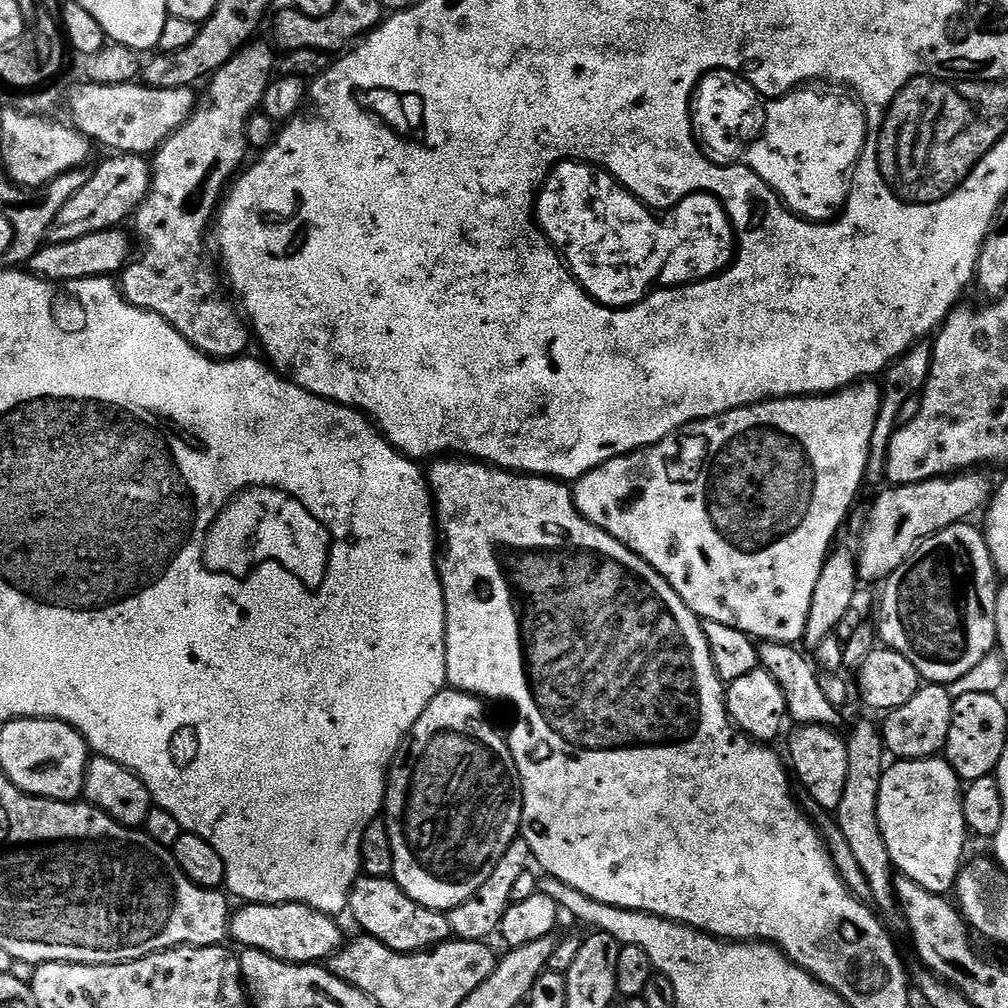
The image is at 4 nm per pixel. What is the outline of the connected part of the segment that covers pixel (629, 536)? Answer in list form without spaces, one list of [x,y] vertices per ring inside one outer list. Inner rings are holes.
[[[869,378],[859,384],[851,384],[841,392],[830,392],[827,396],[794,396],[787,400],[765,400],[762,404],[751,404],[738,410],[730,410],[709,420],[696,420],[670,433],[662,442],[647,450],[631,452],[614,458],[586,475],[574,484],[576,508],[594,526],[606,530],[618,542],[622,542],[635,556],[641,556],[676,593],[686,606],[701,621],[722,622],[722,626],[734,626],[742,634],[757,642],[768,641],[788,645],[799,645],[804,638],[806,618],[810,618],[810,606],[814,602],[814,586],[818,586],[818,574],[822,574],[828,553],[833,551],[832,539],[840,532],[860,487],[865,487],[868,474],[868,451],[870,438],[874,438],[874,422],[878,422],[878,410],[884,393],[875,379]]]

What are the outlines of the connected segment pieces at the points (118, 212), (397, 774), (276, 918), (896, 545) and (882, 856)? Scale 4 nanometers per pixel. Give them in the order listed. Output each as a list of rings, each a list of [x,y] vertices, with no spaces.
[[[116,154],[112,160],[102,163],[89,175],[86,185],[58,210],[54,222],[50,222],[47,243],[61,244],[74,242],[74,238],[82,238],[86,234],[101,232],[107,228],[123,225],[124,219],[131,217],[148,195],[151,180],[151,167],[145,157]]]
[[[445,690],[438,693],[434,702],[430,702],[430,706],[426,706],[426,710],[422,710],[422,718],[418,718],[418,722],[414,722],[410,734],[404,739],[404,745],[398,750],[398,754],[392,760],[392,767],[388,770],[388,783],[384,794],[382,812],[388,822],[390,846],[394,850],[392,876],[396,885],[411,900],[435,912],[447,914],[450,910],[462,906],[462,902],[466,902],[466,898],[470,898],[470,894],[474,894],[474,890],[478,890],[478,886],[482,886],[482,882],[486,882],[486,878],[490,878],[494,866],[498,866],[502,854],[506,854],[506,846],[510,846],[510,842],[514,842],[521,835],[520,823],[522,822],[524,799],[520,789],[520,775],[516,769],[512,752],[508,749],[507,739],[503,735],[499,736],[488,725],[488,720],[484,717],[483,706],[485,707],[481,697],[472,696],[468,692]]]
[[[245,903],[240,909],[233,911],[230,916],[230,936],[240,943],[241,949],[253,948],[270,954],[275,960],[284,964],[315,964],[327,961],[339,948],[346,943],[346,935],[339,928],[337,917],[328,916],[311,908],[309,904],[250,904]]]
[[[965,470],[954,476],[939,476],[937,480],[888,486],[885,492],[878,493],[868,512],[864,533],[860,536],[859,579],[887,580],[898,566],[902,566],[902,562],[906,562],[920,541],[967,521],[980,507],[981,511],[994,491],[994,484],[982,473],[980,470]]]
[[[860,720],[853,726],[852,733],[847,733],[846,743],[846,786],[842,790],[842,802],[838,802],[834,815],[858,866],[862,866],[862,874],[866,874],[866,882],[870,882],[871,901],[879,915],[886,921],[889,929],[903,929],[904,909],[900,907],[900,900],[896,897],[898,873],[892,867],[890,850],[886,850],[886,838],[882,838],[882,830],[878,826],[878,790],[882,786],[886,767],[884,734],[877,721],[875,724],[872,720]]]

